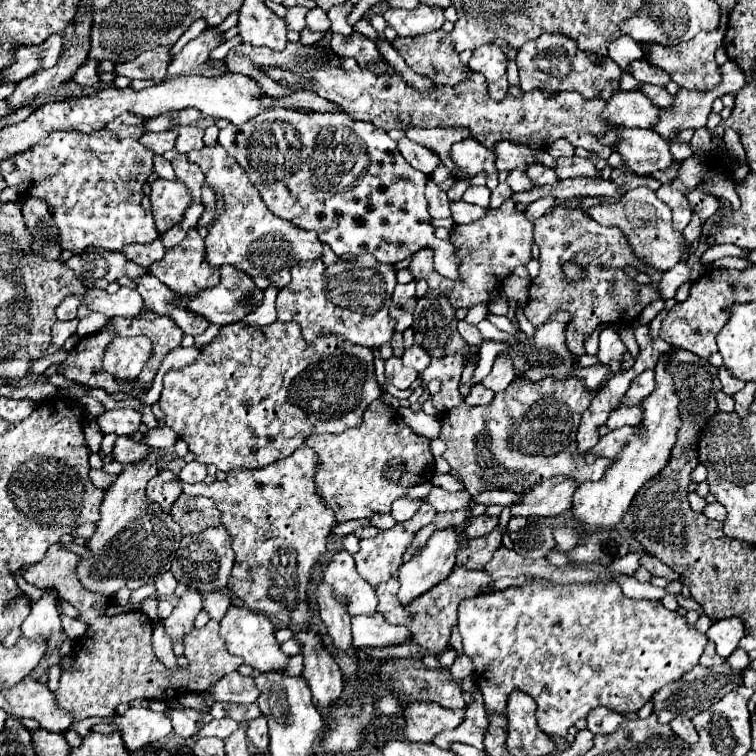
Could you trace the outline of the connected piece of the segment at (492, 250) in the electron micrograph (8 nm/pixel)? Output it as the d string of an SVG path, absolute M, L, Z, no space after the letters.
M504 201L498 209L488 209L488 215L484 219L478 219L468 225L456 225L452 231L452 243L456 247L456 255L460 257L460 277L462 281L452 281L434 271L432 265L432 249L420 249L412 263L410 271L414 273L414 279L426 279L430 289L444 291L450 289L450 301L454 307L474 307L478 303L486 303L490 299L490 293L502 283L504 277L508 277L514 267L526 265L530 261L530 249L532 249L532 223L524 217L524 213L516 211L514 201Z

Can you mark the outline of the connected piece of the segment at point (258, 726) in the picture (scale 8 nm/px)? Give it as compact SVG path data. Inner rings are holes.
M264 717L248 721L248 739L258 749L268 749L268 725Z

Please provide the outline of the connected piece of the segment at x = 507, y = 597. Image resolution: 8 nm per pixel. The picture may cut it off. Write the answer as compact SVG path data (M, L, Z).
M530 577L522 587L464 599L458 607L458 629L464 653L476 663L474 681L484 695L486 709L504 713L508 695L520 689L538 705L538 727L544 733L562 737L598 705L618 713L636 713L658 689L696 667L708 645L708 637L696 631L678 611L668 611L660 601L628 599L620 585L612 581L552 583L542 577Z

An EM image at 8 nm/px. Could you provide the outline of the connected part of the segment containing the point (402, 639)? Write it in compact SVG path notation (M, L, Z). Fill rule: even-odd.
M380 613L376 615L358 615L352 617L352 637L354 647L386 647L386 645L402 645L412 639L412 633L402 625L392 625L384 621Z

